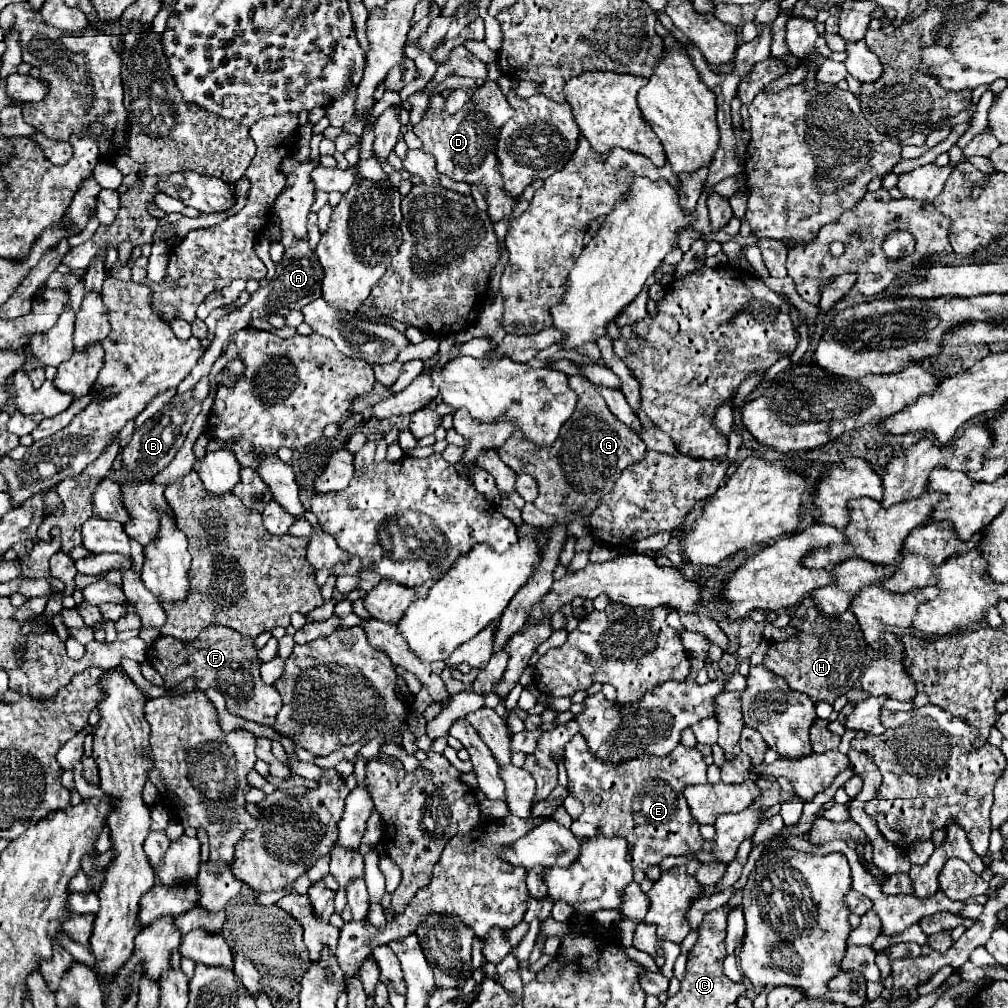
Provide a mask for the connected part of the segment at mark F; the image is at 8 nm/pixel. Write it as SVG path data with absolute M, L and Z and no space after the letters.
M210 626L202 630L202 634L194 642L182 644L180 650L180 640L172 636L160 636L148 648L148 660L164 678L166 688L174 688L182 680L194 678L196 690L216 688L226 698L226 710L230 714L242 716L246 720L248 716L252 716L254 722L274 726L276 714L280 712L282 706L282 698L274 686L262 682L260 678L262 662L258 658L258 648L254 646L252 638L246 638L236 630L224 626Z

